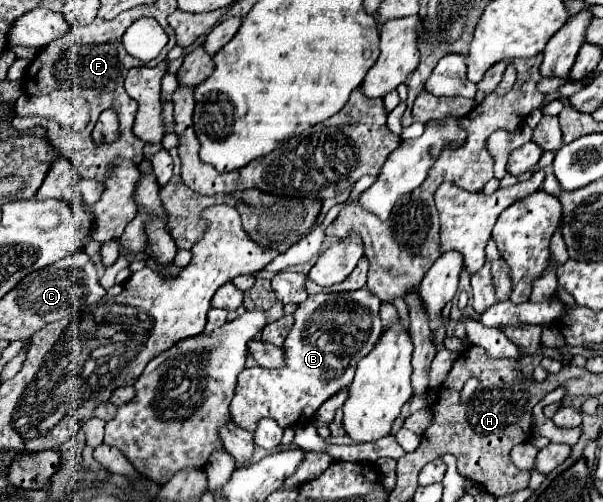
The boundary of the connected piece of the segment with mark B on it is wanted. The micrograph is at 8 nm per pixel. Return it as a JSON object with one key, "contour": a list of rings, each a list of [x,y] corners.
{"contour":[[[356,289],[356,291],[346,291],[346,293],[320,293],[320,295],[310,295],[304,303],[298,305],[294,313],[294,325],[288,333],[288,339],[284,343],[284,353],[286,353],[286,365],[282,369],[264,369],[264,367],[250,367],[244,369],[238,375],[238,385],[236,385],[236,395],[232,399],[232,417],[234,421],[248,429],[256,429],[256,421],[262,417],[272,417],[282,429],[284,427],[294,427],[294,425],[306,425],[312,421],[312,415],[316,409],[334,393],[340,389],[348,387],[354,379],[354,369],[356,363],[372,351],[376,345],[380,333],[382,333],[382,321],[378,315],[380,299],[374,293],[368,293],[368,289]]]}

